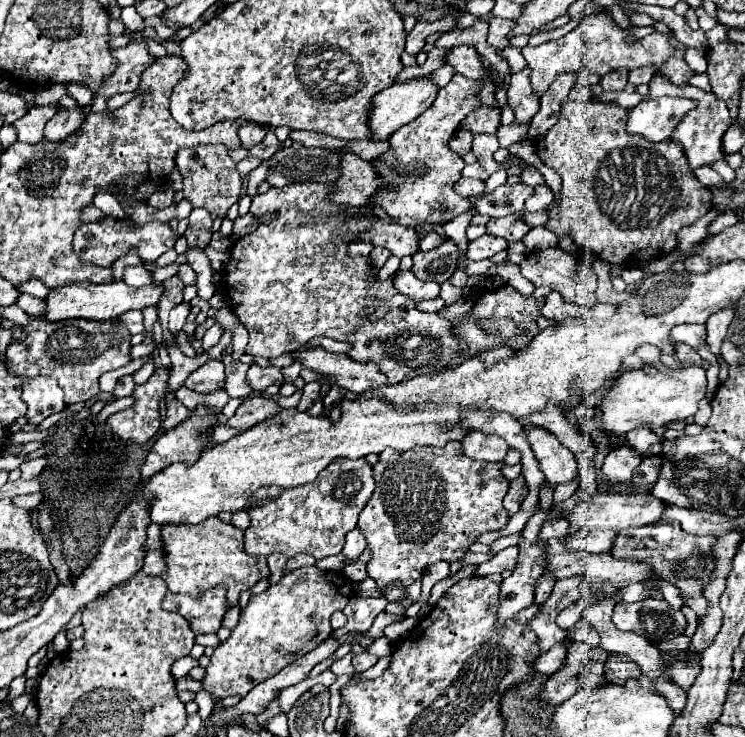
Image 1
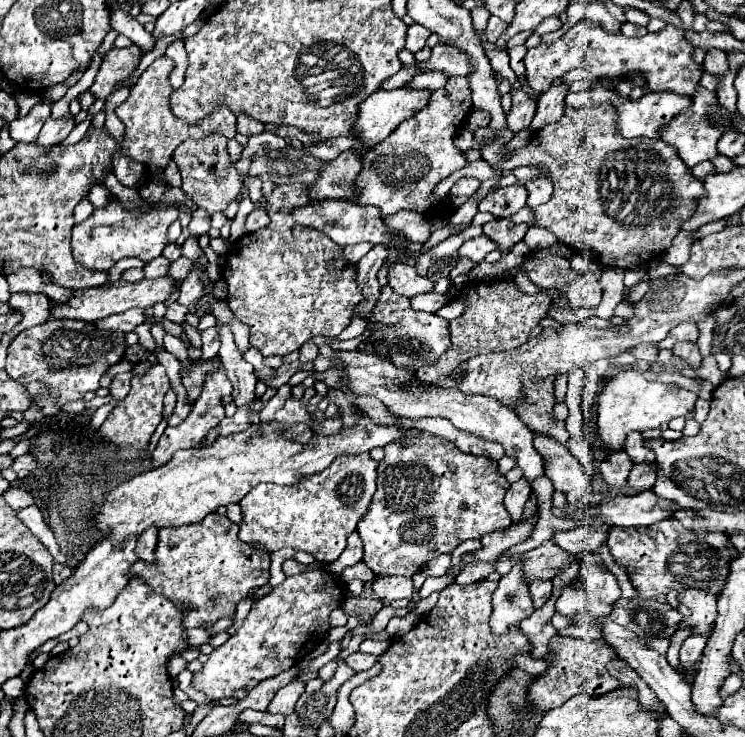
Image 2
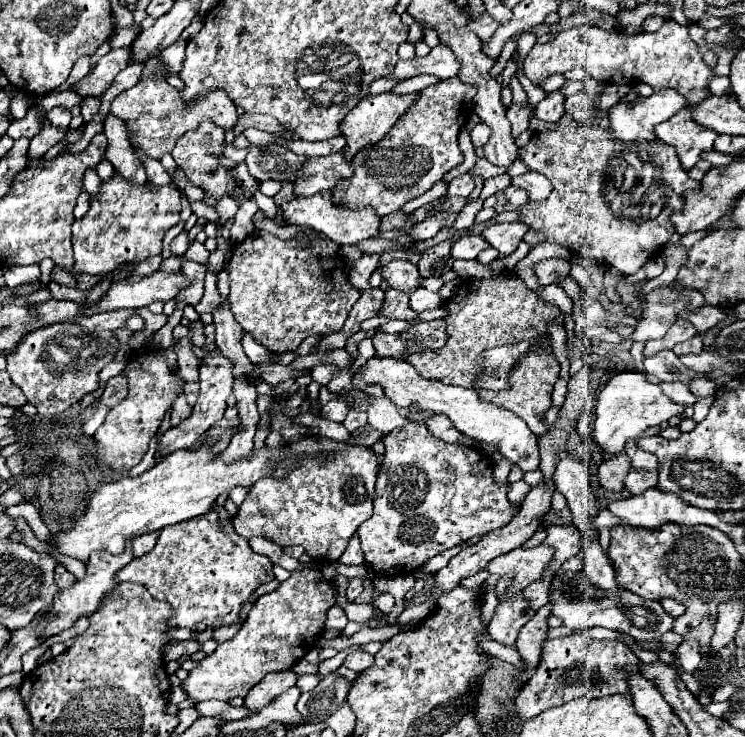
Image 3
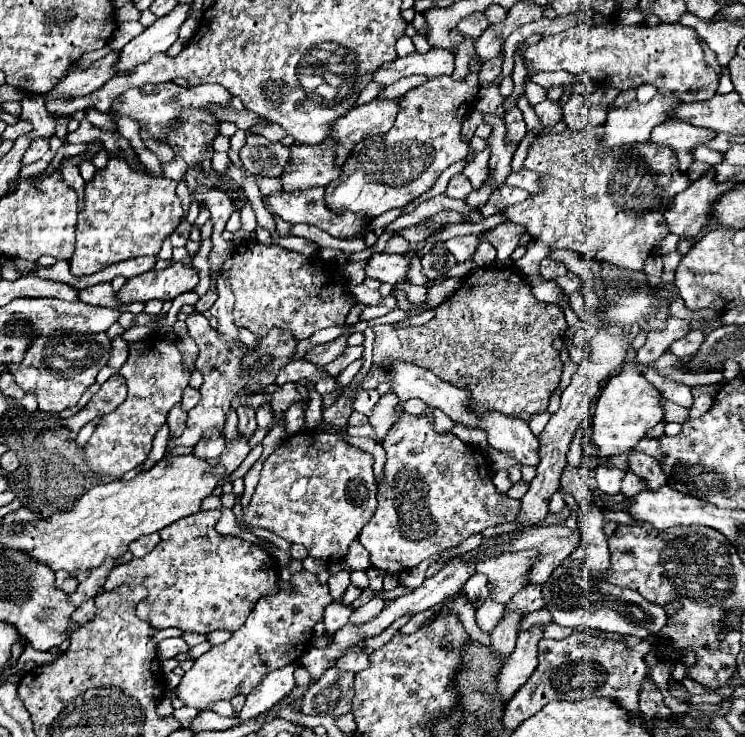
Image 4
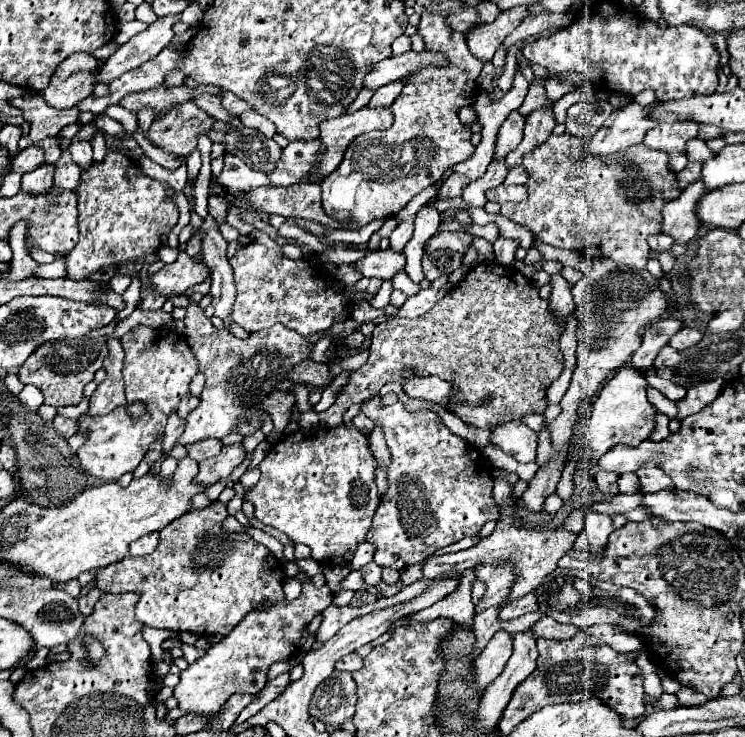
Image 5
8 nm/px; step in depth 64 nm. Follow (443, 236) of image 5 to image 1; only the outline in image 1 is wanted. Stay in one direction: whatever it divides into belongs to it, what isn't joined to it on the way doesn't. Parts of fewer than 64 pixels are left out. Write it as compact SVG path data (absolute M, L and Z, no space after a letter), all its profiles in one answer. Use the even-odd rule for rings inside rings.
M484 234L476 240L472 240L468 244L468 250L466 250L466 258L470 260L486 260L490 256L494 256L496 252L500 250L506 250L506 242L502 238L496 238L496 236L490 236L490 234Z

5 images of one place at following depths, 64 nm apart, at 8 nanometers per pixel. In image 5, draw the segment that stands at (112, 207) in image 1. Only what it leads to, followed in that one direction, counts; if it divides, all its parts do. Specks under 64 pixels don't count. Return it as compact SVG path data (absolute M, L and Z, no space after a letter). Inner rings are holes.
M70 140L68 142L68 152L72 156L72 160L80 166L80 168L88 168L92 162L92 146L88 140Z

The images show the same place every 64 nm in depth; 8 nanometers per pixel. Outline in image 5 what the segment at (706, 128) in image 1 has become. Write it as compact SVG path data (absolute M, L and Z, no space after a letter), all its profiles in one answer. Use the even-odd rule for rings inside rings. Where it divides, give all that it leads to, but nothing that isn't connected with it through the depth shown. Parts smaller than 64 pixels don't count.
M676 122L674 126L658 124L652 130L648 130L644 138L646 148L654 150L666 150L670 156L670 170L680 172L688 164L686 160L686 140L698 136L698 124L696 122Z

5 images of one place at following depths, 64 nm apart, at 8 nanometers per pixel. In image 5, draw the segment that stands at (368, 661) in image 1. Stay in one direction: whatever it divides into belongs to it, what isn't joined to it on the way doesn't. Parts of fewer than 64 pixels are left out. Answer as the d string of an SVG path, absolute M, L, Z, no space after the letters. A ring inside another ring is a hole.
M346 654L346 658L340 658L336 662L336 670L344 670L344 672L354 672L362 668L362 658L358 654Z

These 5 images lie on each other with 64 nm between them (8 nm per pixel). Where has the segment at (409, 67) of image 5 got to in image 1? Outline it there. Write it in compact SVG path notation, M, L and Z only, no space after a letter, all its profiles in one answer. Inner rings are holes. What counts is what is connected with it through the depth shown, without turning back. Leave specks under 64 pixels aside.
M454 46L444 56L444 64L454 66L456 74L462 74L470 80L480 80L484 76L484 66L478 60L478 52L474 46Z

